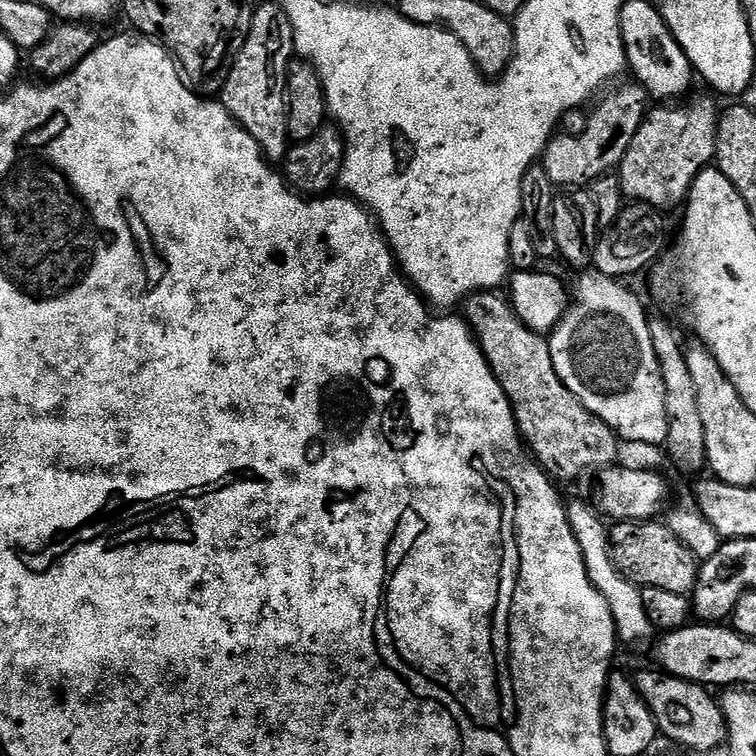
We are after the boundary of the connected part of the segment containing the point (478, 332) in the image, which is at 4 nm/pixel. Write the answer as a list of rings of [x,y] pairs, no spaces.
[[[495,291],[473,292],[463,305],[463,319],[484,351],[486,362],[512,403],[516,425],[535,461],[553,481],[576,480],[588,471],[613,467],[621,445],[606,422],[599,420],[558,378],[550,346],[539,332],[533,332],[516,316],[511,303]]]

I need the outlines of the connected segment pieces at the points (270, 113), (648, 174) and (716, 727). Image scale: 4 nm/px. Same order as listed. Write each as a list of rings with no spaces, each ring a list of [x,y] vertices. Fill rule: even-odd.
[[[268,2],[261,8],[259,5],[252,14],[250,34],[224,83],[222,103],[225,110],[243,126],[246,134],[258,142],[264,159],[269,162],[283,161],[290,147],[287,90],[288,65],[293,59],[290,18],[286,18],[275,2]]]
[[[711,95],[694,96],[692,104],[681,108],[656,106],[645,115],[618,169],[620,185],[629,201],[661,210],[683,205],[694,178],[715,161],[718,108],[712,105]]]
[[[655,670],[656,672],[640,672],[635,673],[634,679],[636,682],[636,689],[638,690],[638,694],[644,699],[646,702],[646,706],[650,710],[650,714],[654,718],[654,722],[656,723],[656,731],[659,733],[661,737],[669,736],[670,739],[673,740],[676,744],[681,744],[684,748],[689,748],[692,752],[712,752],[715,748],[723,749],[725,747],[726,741],[728,739],[728,723],[724,721],[724,711],[720,709],[720,701],[714,695],[711,696],[709,689],[702,684],[695,684],[694,682],[690,682],[689,680],[683,680],[682,678],[678,678],[677,676],[669,676],[667,672],[663,670]]]

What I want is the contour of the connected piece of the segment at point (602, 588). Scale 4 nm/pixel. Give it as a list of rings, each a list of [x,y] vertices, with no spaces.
[[[568,500],[568,521],[570,530],[582,550],[582,558],[586,562],[586,574],[590,582],[606,598],[606,606],[610,606],[610,614],[616,623],[616,634],[621,645],[640,644],[654,636],[650,618],[646,618],[646,606],[642,606],[642,594],[639,584],[630,582],[618,570],[612,560],[612,544],[608,541],[609,525],[605,517],[591,503],[584,500]]]

